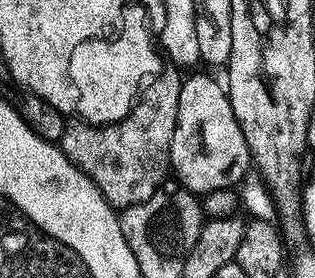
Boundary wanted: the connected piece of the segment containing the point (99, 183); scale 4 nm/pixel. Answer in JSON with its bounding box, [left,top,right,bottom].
[60,65,183,209]

